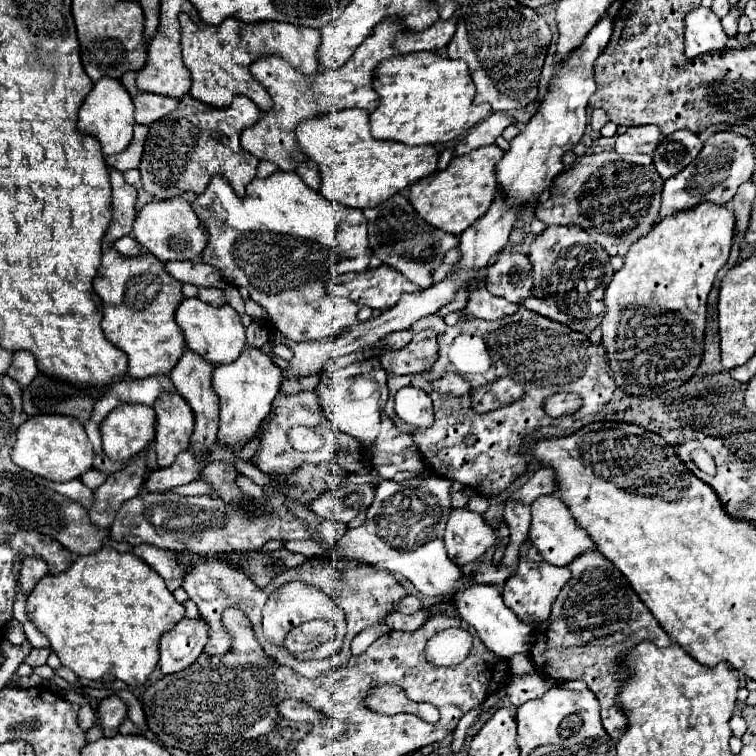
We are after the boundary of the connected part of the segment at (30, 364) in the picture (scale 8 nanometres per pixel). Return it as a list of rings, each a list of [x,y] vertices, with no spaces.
[[[18,351],[14,355],[14,361],[6,373],[10,379],[14,379],[22,389],[28,387],[28,383],[32,383],[32,379],[38,375],[38,367],[36,367],[36,359],[34,355],[28,351]]]

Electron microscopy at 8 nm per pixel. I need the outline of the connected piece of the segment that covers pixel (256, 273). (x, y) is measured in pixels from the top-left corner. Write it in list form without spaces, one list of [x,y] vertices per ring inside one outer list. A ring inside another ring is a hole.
[[[282,171],[272,173],[268,179],[254,179],[254,181],[250,183],[248,193],[246,193],[244,199],[240,199],[240,197],[234,195],[234,189],[228,185],[226,179],[214,177],[214,179],[210,181],[206,193],[194,199],[194,209],[196,209],[196,213],[200,215],[204,227],[208,229],[208,233],[210,233],[210,241],[208,241],[208,245],[206,245],[200,261],[202,261],[202,263],[208,263],[208,265],[212,265],[212,267],[216,267],[216,269],[220,269],[222,275],[224,275],[224,279],[226,279],[230,285],[234,285],[234,287],[246,287],[250,299],[256,301],[256,303],[268,313],[270,325],[272,325],[276,331],[280,331],[286,339],[290,339],[290,341],[320,341],[320,339],[328,339],[328,337],[332,337],[336,331],[340,331],[340,329],[344,329],[344,327],[348,327],[348,325],[352,325],[352,323],[356,321],[358,305],[354,305],[354,303],[348,301],[348,299],[340,299],[340,297],[328,295],[326,285],[328,285],[332,279],[336,279],[340,273],[350,273],[350,271],[360,273],[360,271],[366,271],[366,269],[368,269],[370,255],[372,255],[370,243],[368,243],[368,225],[366,225],[368,221],[364,219],[364,213],[362,213],[360,209],[352,209],[352,207],[344,207],[344,205],[332,203],[330,199],[324,199],[324,195],[320,195],[320,191],[310,189],[310,187],[298,177],[298,173],[282,173]],[[216,201],[218,201],[218,203],[222,205],[222,209],[224,209],[224,221],[222,221],[222,223],[218,223],[218,219],[214,217],[214,203],[216,203]]]

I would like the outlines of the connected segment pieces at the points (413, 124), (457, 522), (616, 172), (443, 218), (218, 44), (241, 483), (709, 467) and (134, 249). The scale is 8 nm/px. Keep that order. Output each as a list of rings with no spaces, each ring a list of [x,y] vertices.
[[[420,51],[412,55],[398,55],[382,61],[374,71],[374,91],[380,95],[380,105],[374,113],[370,113],[370,125],[374,139],[380,141],[398,141],[406,145],[436,145],[458,141],[468,135],[480,121],[484,121],[492,109],[488,103],[474,105],[474,83],[468,75],[468,63],[444,59],[432,51]]]
[[[454,509],[450,513],[444,543],[448,549],[448,557],[464,567],[476,563],[486,551],[494,545],[496,533],[482,519],[482,515],[472,513],[468,509]]]
[[[616,151],[582,155],[540,195],[536,219],[546,225],[580,225],[610,255],[624,257],[628,247],[656,223],[662,183],[660,175],[656,175],[652,155],[618,155]]]
[[[488,145],[488,147],[480,147],[478,151],[472,151],[468,155],[454,157],[444,171],[424,177],[410,187],[412,207],[418,211],[418,215],[426,223],[432,223],[434,227],[438,227],[442,231],[462,235],[492,205],[492,199],[496,195],[494,165],[502,159],[502,155],[504,155],[504,151],[500,147]]]
[[[180,13],[182,27],[182,57],[186,67],[192,73],[192,89],[190,95],[196,101],[204,101],[210,107],[224,109],[232,103],[234,95],[244,95],[252,99],[260,111],[270,111],[272,101],[266,89],[256,83],[250,75],[250,65],[268,55],[276,55],[286,59],[292,67],[296,67],[304,75],[318,73],[318,47],[320,47],[320,31],[308,27],[296,27],[290,23],[262,21],[262,23],[242,23],[238,19],[224,19],[220,25],[194,23],[186,13]]]
[[[238,475],[236,484],[243,493],[251,498],[260,499],[263,495],[262,488],[252,482],[252,480],[245,475]]]
[[[704,449],[694,451],[694,453],[692,453],[692,461],[696,464],[696,467],[698,467],[700,471],[704,471],[704,473],[714,475],[716,472],[716,465],[712,455],[708,455],[708,452]]]
[[[120,237],[120,239],[114,243],[114,249],[120,251],[122,255],[128,255],[128,257],[142,253],[140,243],[138,243],[136,239],[132,239],[132,237]]]

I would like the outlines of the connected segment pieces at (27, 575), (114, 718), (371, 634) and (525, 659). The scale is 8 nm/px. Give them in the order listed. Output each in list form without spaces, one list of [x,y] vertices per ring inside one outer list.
[[[38,557],[24,559],[22,569],[20,569],[20,589],[22,589],[22,595],[28,597],[32,587],[34,587],[34,583],[40,581],[42,577],[46,577],[46,575],[48,575],[48,567],[46,567],[46,563],[42,559],[38,559]]]
[[[112,695],[100,701],[96,715],[104,737],[112,737],[118,733],[118,725],[126,719],[126,705],[116,695]]]
[[[379,622],[367,627],[360,632],[351,643],[351,652],[353,655],[360,655],[382,635],[389,632],[384,622]]]
[[[522,653],[522,655],[510,657],[510,671],[512,671],[514,675],[518,675],[518,677],[524,677],[524,675],[532,673],[532,671],[534,671],[534,665],[532,665],[530,655]]]

